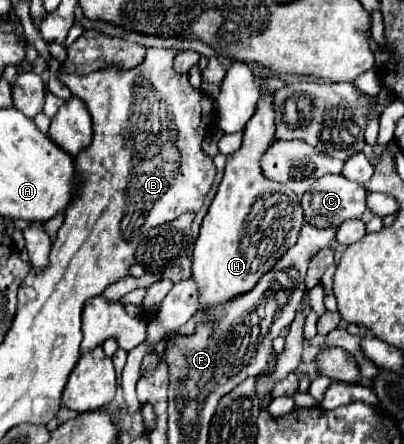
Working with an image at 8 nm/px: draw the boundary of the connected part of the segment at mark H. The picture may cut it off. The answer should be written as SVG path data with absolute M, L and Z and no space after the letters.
M264 93L254 117L244 129L242 147L226 161L226 171L218 193L200 225L200 235L192 251L192 279L200 293L200 311L238 295L248 293L258 279L290 249L304 223L302 205L296 193L282 183L268 181L260 169L260 157L274 143L272 95Z

